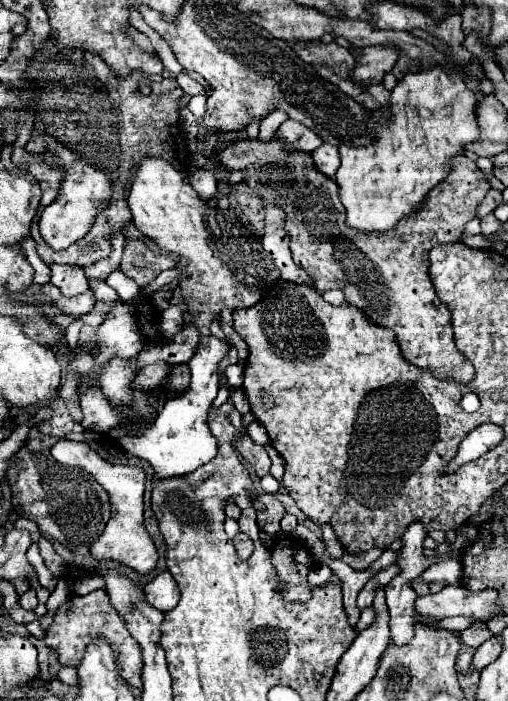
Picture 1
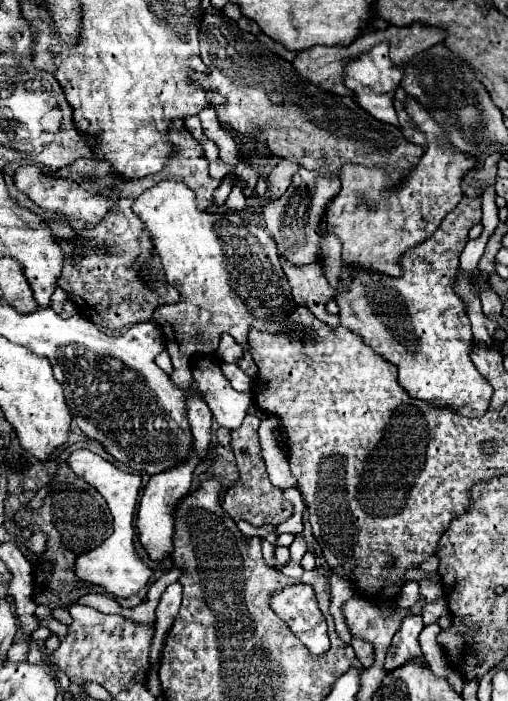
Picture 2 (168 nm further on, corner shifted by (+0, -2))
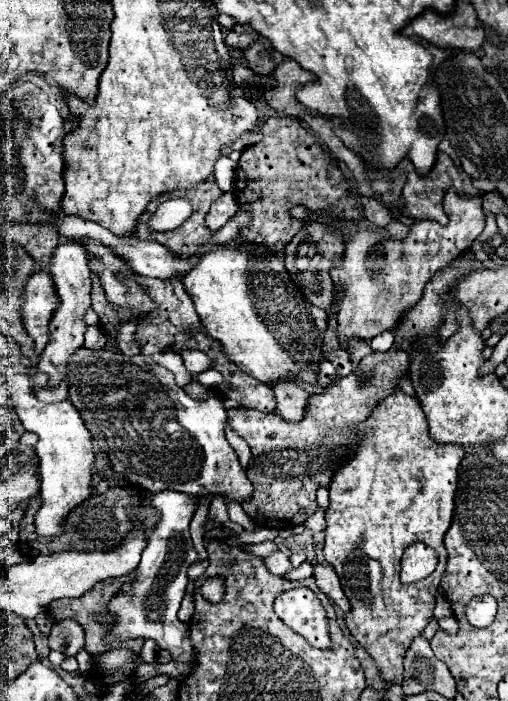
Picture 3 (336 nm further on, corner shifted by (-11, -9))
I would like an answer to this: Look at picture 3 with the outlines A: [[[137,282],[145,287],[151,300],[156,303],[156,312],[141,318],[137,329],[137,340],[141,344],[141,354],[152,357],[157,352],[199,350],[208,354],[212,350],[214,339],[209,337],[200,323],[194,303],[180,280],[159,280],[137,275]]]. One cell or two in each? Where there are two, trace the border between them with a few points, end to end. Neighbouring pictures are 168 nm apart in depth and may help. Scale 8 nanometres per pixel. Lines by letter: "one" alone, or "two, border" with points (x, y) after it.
A: one

